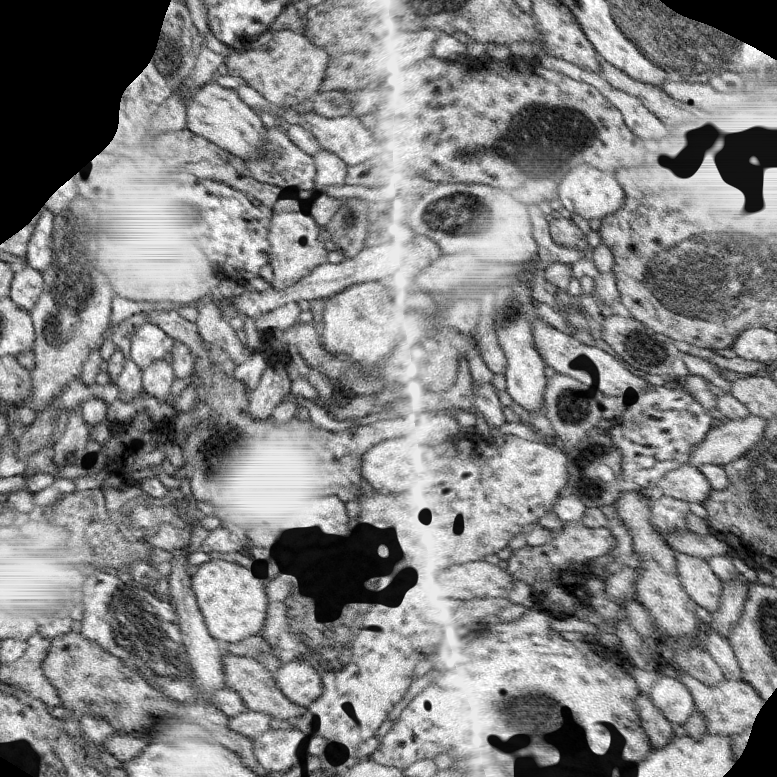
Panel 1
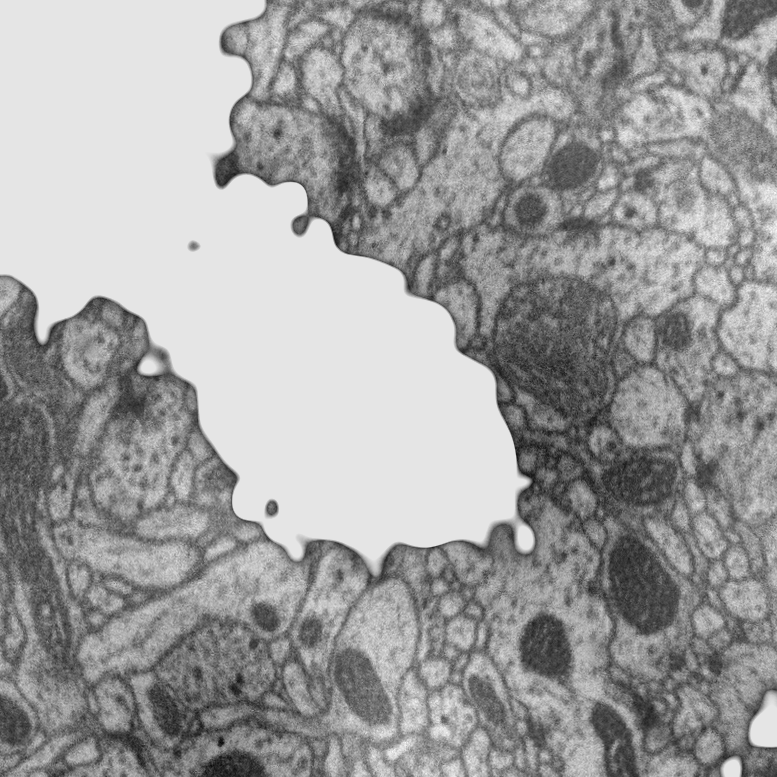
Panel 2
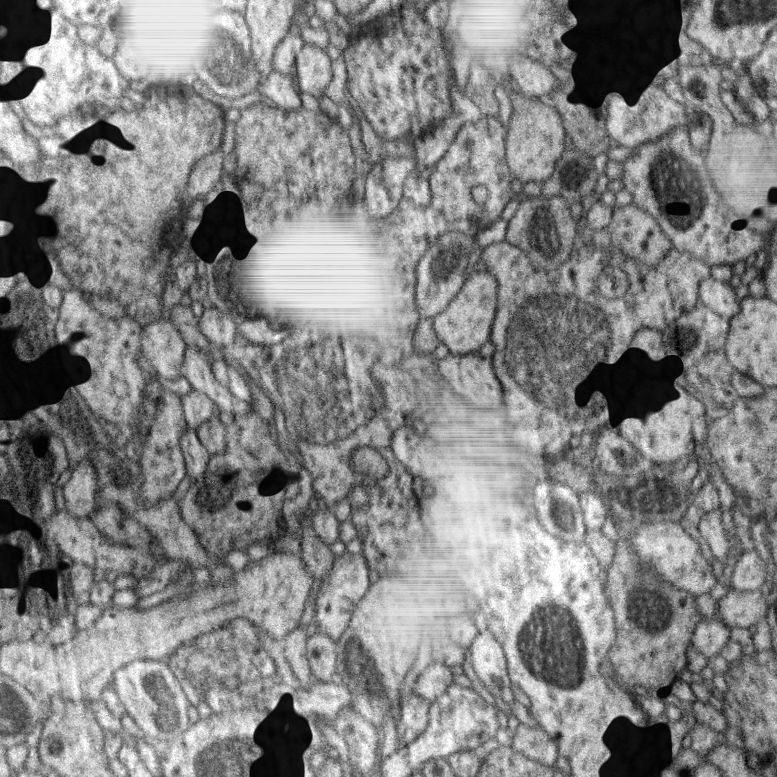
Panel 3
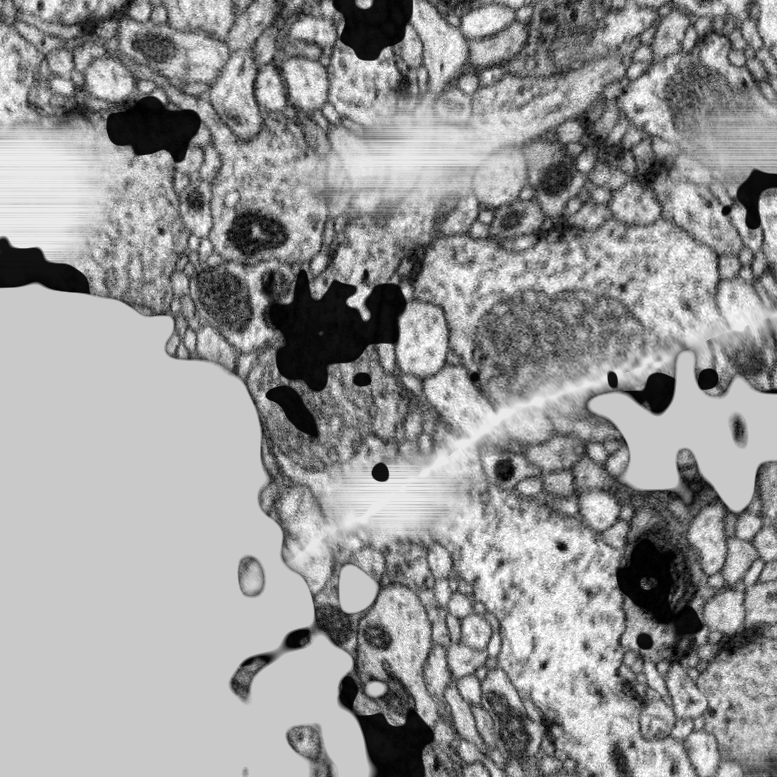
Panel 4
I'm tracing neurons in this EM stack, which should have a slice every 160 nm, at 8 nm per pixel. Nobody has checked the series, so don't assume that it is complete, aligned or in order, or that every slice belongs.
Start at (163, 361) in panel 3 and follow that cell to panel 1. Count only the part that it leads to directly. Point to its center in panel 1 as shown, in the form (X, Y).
(589, 192)

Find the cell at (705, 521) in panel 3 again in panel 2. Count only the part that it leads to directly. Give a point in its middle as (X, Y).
(704, 528)

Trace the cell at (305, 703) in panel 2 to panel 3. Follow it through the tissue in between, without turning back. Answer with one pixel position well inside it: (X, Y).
(294, 645)

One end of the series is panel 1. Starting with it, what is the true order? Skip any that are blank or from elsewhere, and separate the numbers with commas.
1, 4, 2, 3

